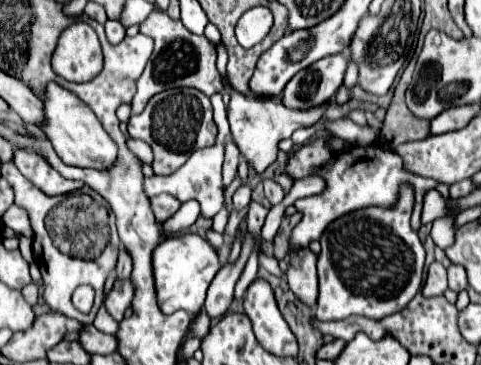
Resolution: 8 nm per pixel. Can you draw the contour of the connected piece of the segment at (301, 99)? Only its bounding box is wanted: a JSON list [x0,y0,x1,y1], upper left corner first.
[282,53,348,109]

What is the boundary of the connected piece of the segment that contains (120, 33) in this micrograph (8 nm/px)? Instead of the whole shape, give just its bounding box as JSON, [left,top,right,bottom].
[104,21,126,43]

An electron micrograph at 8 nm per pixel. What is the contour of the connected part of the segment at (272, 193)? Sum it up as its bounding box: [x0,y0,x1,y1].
[262,179,284,205]

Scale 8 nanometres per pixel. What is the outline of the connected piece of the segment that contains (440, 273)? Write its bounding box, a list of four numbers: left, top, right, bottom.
[422,261,448,297]

